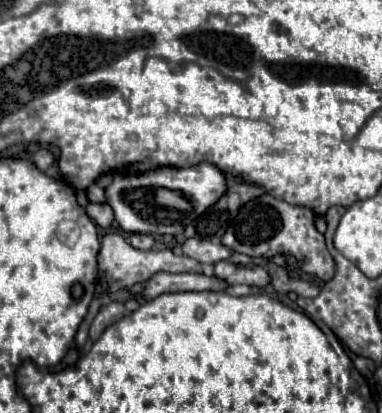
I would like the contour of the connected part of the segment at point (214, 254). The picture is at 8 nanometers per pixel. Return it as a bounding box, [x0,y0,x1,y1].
[184,238,230,264]

